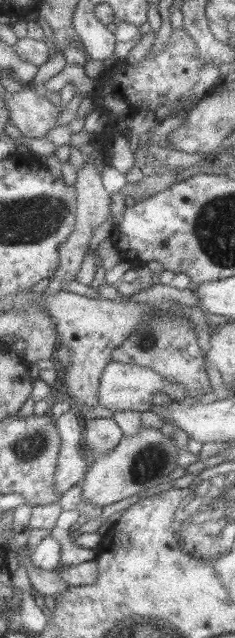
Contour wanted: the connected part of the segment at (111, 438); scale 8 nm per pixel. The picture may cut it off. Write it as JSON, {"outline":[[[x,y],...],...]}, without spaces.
{"outline":[[[111,418],[83,421],[83,446],[91,458],[112,452],[122,435],[120,427]]]}

